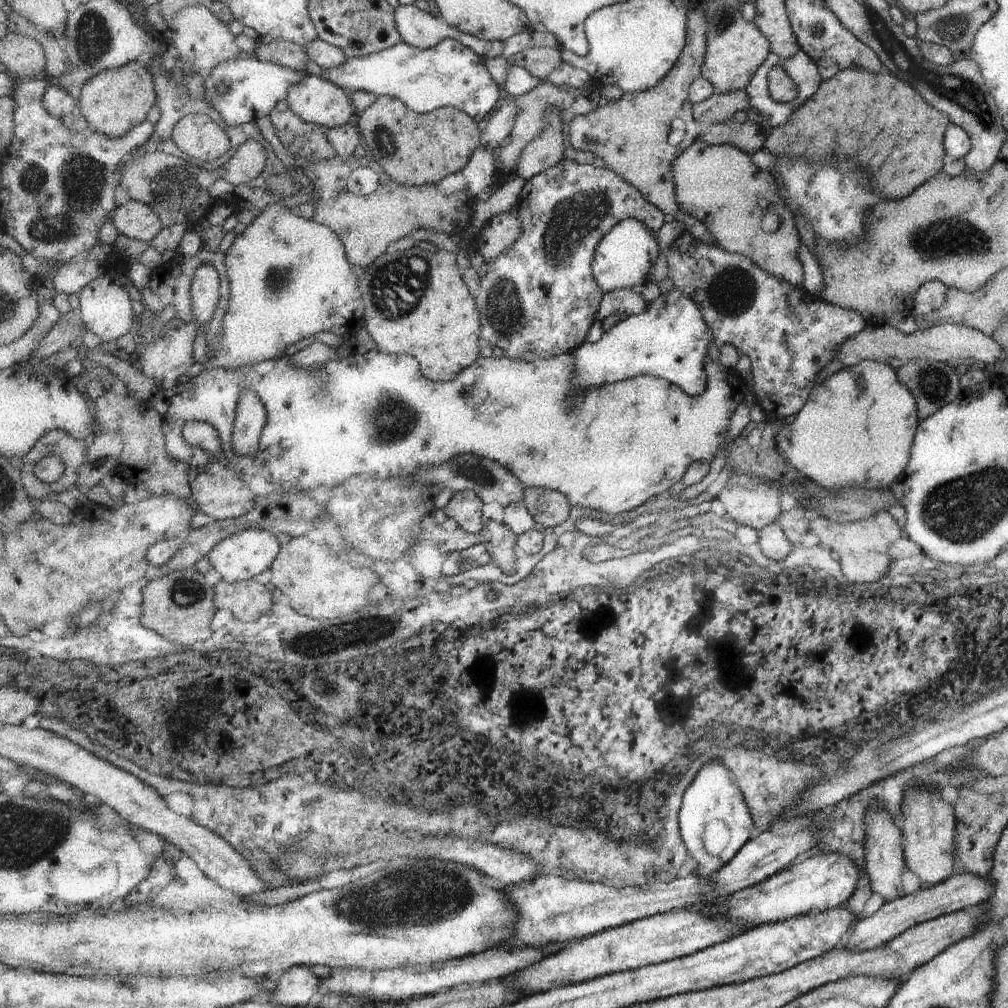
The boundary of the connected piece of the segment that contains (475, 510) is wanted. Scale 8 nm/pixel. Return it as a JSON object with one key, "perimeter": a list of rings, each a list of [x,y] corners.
{"perimeter":[[[469,490],[459,491],[454,493],[443,511],[447,517],[453,518],[467,532],[481,533],[485,505],[475,492]]]}

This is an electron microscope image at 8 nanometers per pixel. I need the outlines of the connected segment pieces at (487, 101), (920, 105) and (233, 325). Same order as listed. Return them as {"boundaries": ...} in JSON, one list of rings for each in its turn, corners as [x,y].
{"boundaries":[[[[452,38],[427,50],[403,41],[378,53],[348,59],[343,66],[322,68],[322,71],[323,80],[338,84],[341,88],[395,97],[419,114],[453,107],[481,122],[489,112],[496,110],[495,106],[501,98],[501,88],[485,67],[484,58]]],[[[847,69],[839,71],[830,79],[820,81],[815,94],[793,110],[785,124],[771,127],[767,131],[762,150],[775,158],[803,156],[807,160],[835,160],[847,156],[871,174],[871,184],[883,200],[894,201],[911,194],[918,185],[927,182],[942,170],[946,160],[942,147],[943,132],[948,124],[947,116],[933,110],[921,100],[914,88],[887,71],[885,74],[871,74],[864,70]]],[[[283,201],[271,203],[265,210],[257,215],[256,219],[234,240],[232,246],[226,251],[225,264],[228,272],[231,290],[231,302],[229,302],[229,312],[225,315],[223,323],[223,342],[221,348],[215,352],[209,352],[209,346],[203,342],[199,346],[194,346],[194,360],[203,366],[204,370],[215,370],[225,368],[225,370],[239,370],[239,368],[255,368],[255,364],[263,361],[273,360],[285,354],[287,346],[297,344],[299,340],[315,336],[318,332],[333,332],[333,334],[349,334],[349,337],[358,334],[365,326],[366,302],[363,299],[362,289],[359,288],[359,277],[353,274],[352,264],[347,260],[346,248],[338,233],[333,232],[327,225],[319,224],[312,218],[307,219],[298,216],[296,211],[292,211]]]]}

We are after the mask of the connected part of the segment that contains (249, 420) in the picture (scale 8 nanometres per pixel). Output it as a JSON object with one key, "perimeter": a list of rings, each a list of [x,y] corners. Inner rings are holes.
{"perimeter":[[[251,388],[241,392],[234,417],[233,446],[235,446],[235,453],[232,456],[253,456],[259,448],[263,428],[267,424],[267,410],[257,396],[257,392],[253,392]]]}

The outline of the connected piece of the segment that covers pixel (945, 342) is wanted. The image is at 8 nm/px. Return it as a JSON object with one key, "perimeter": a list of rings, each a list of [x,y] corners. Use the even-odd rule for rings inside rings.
{"perimeter":[[[942,324],[942,325],[925,325],[923,329],[918,328],[912,334],[901,333],[890,325],[865,325],[865,328],[847,338],[839,348],[835,348],[835,356],[833,360],[837,360],[842,367],[859,364],[859,361],[884,361],[887,358],[897,358],[902,364],[906,361],[915,359],[941,361],[946,364],[956,364],[963,362],[977,362],[979,364],[993,364],[1005,358],[1003,350],[999,348],[996,342],[987,338],[981,331],[973,330],[972,328],[956,324]]]}

